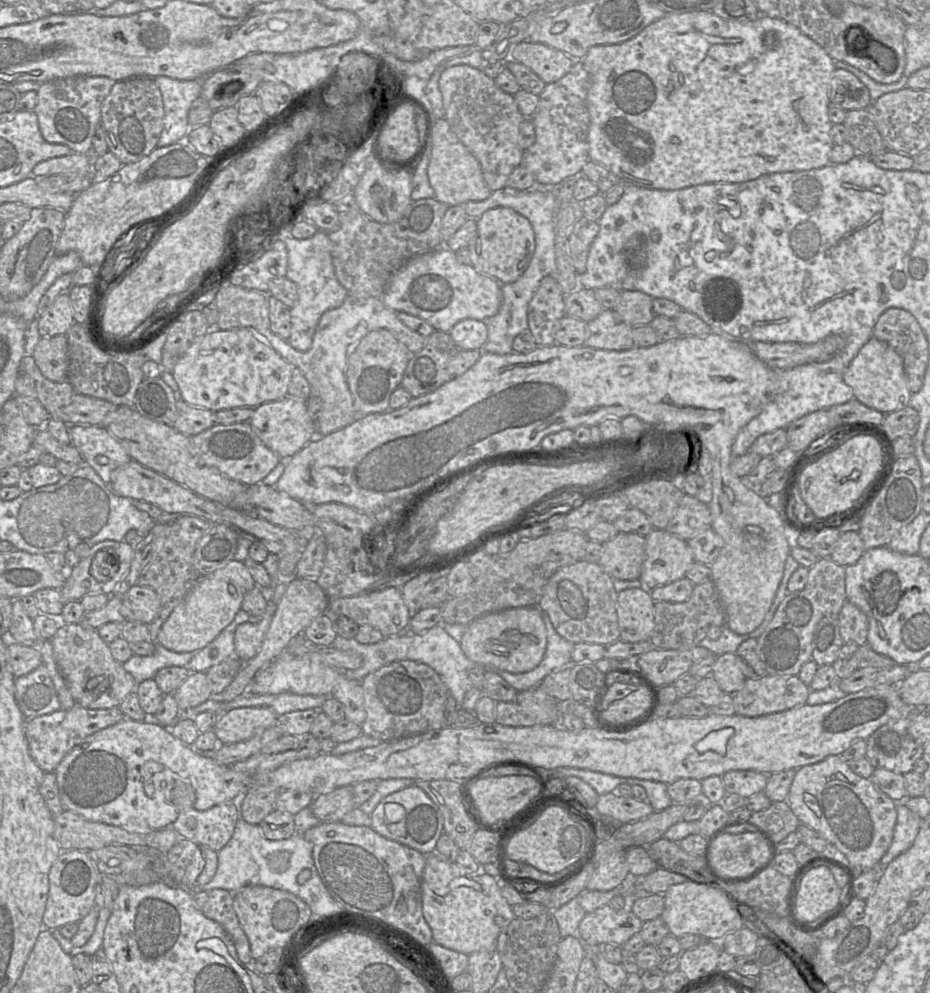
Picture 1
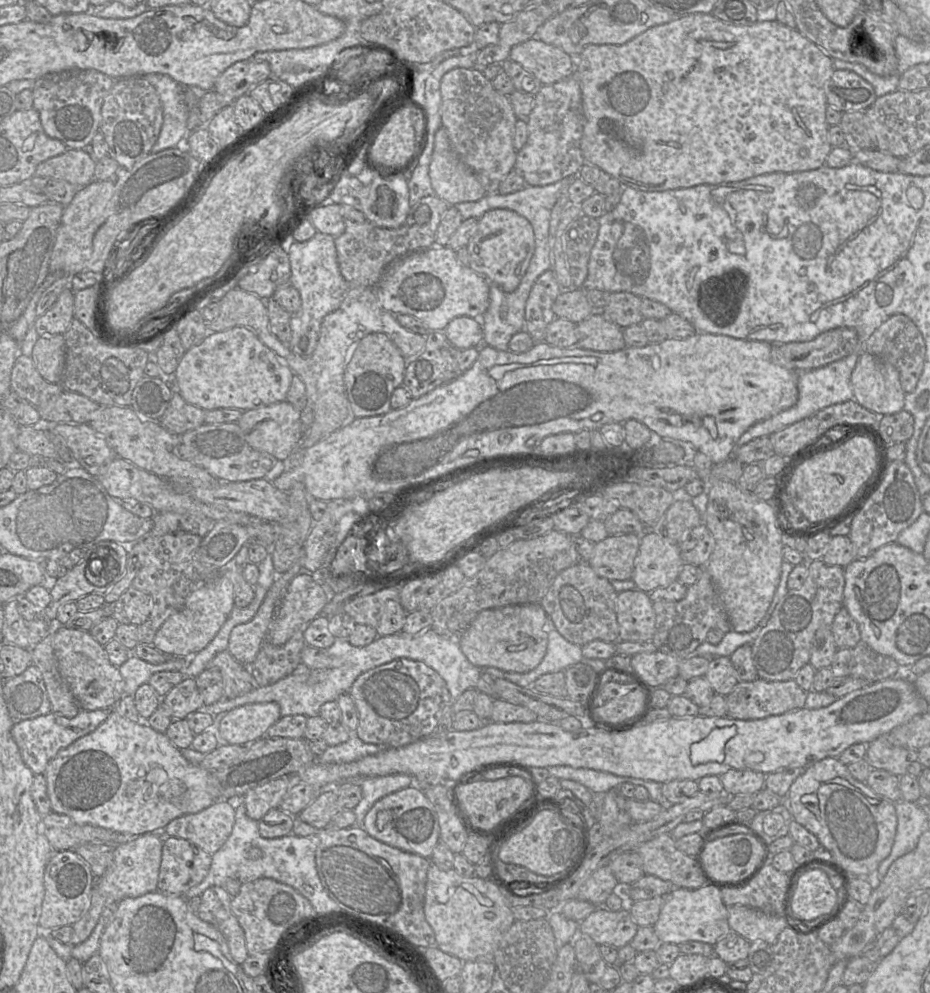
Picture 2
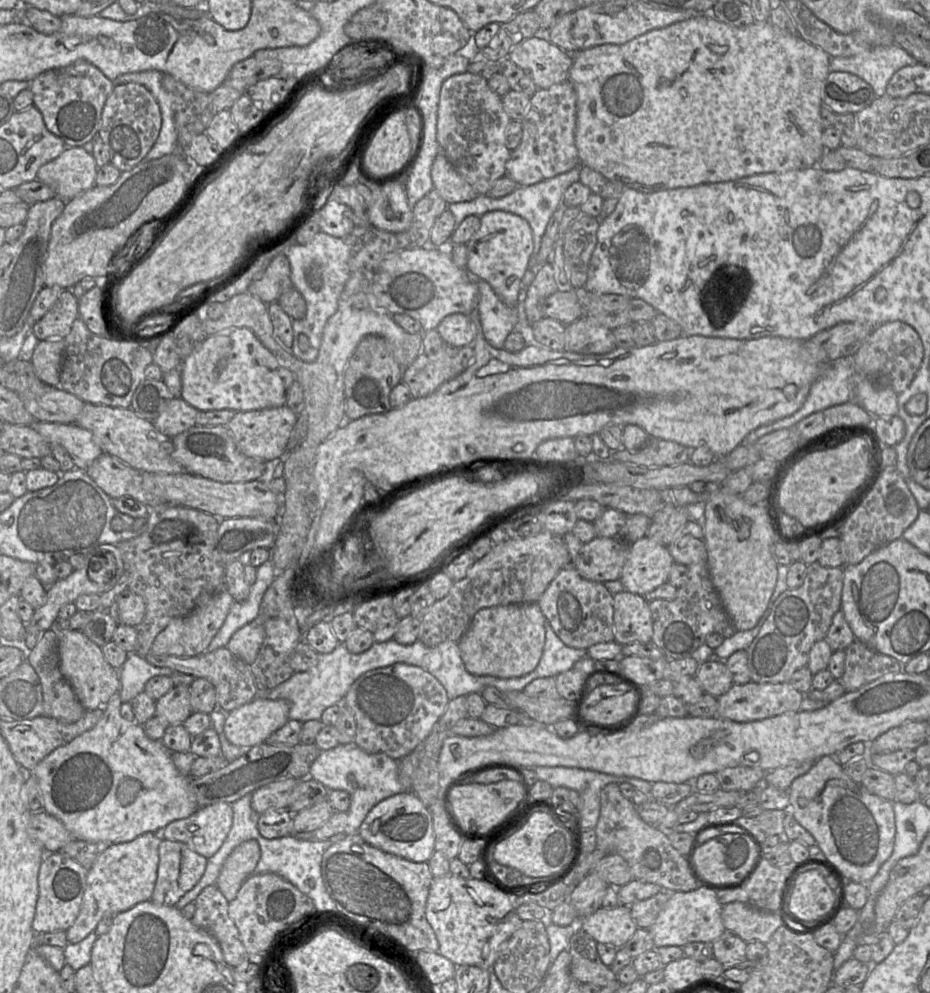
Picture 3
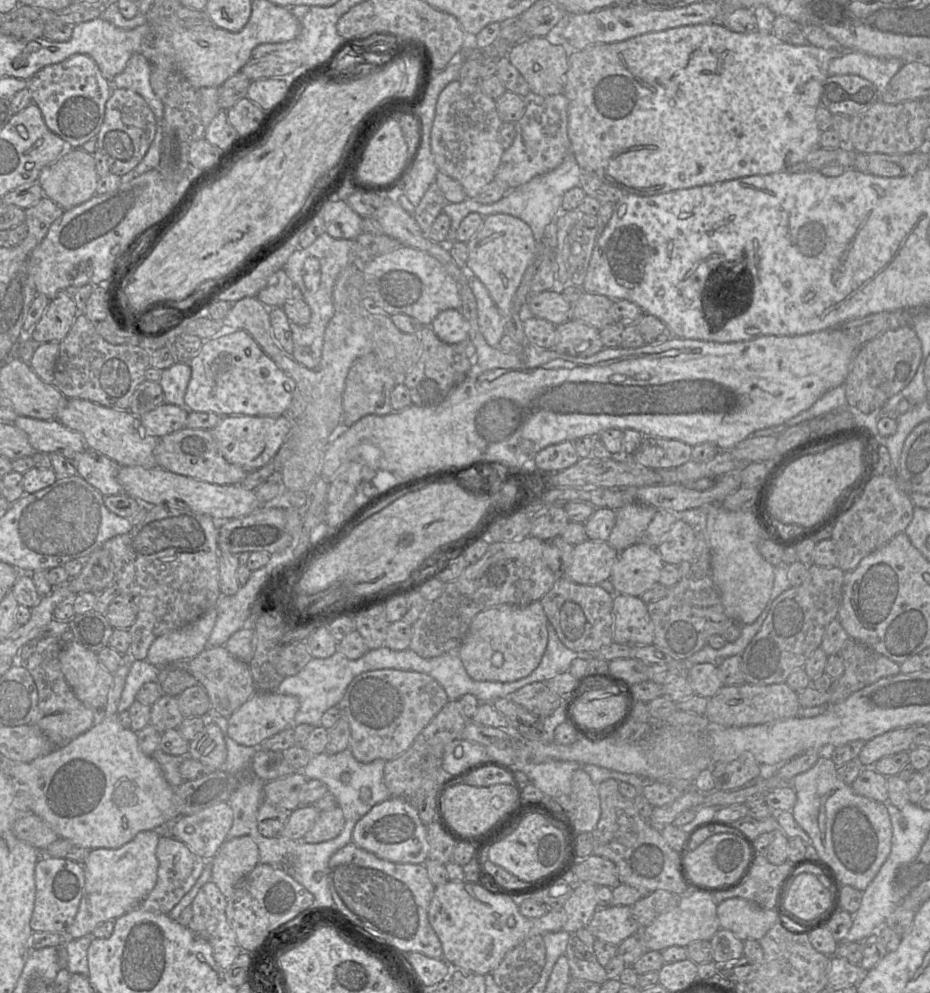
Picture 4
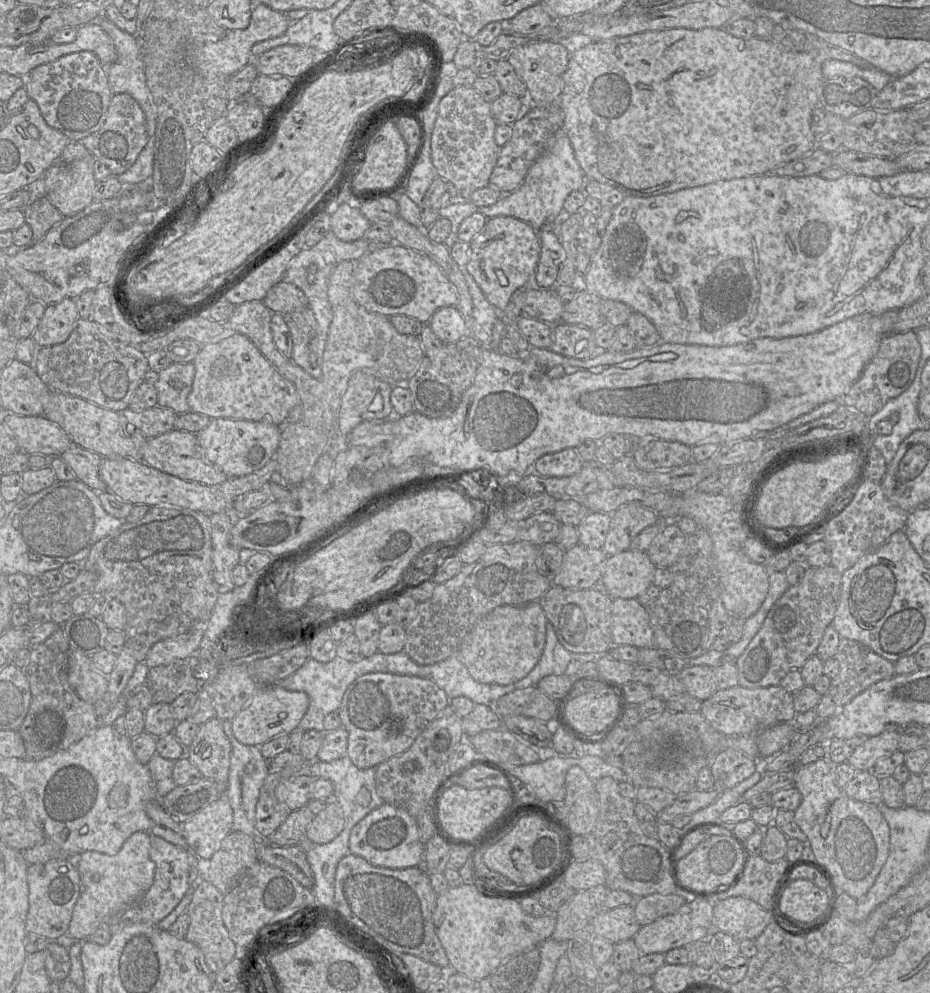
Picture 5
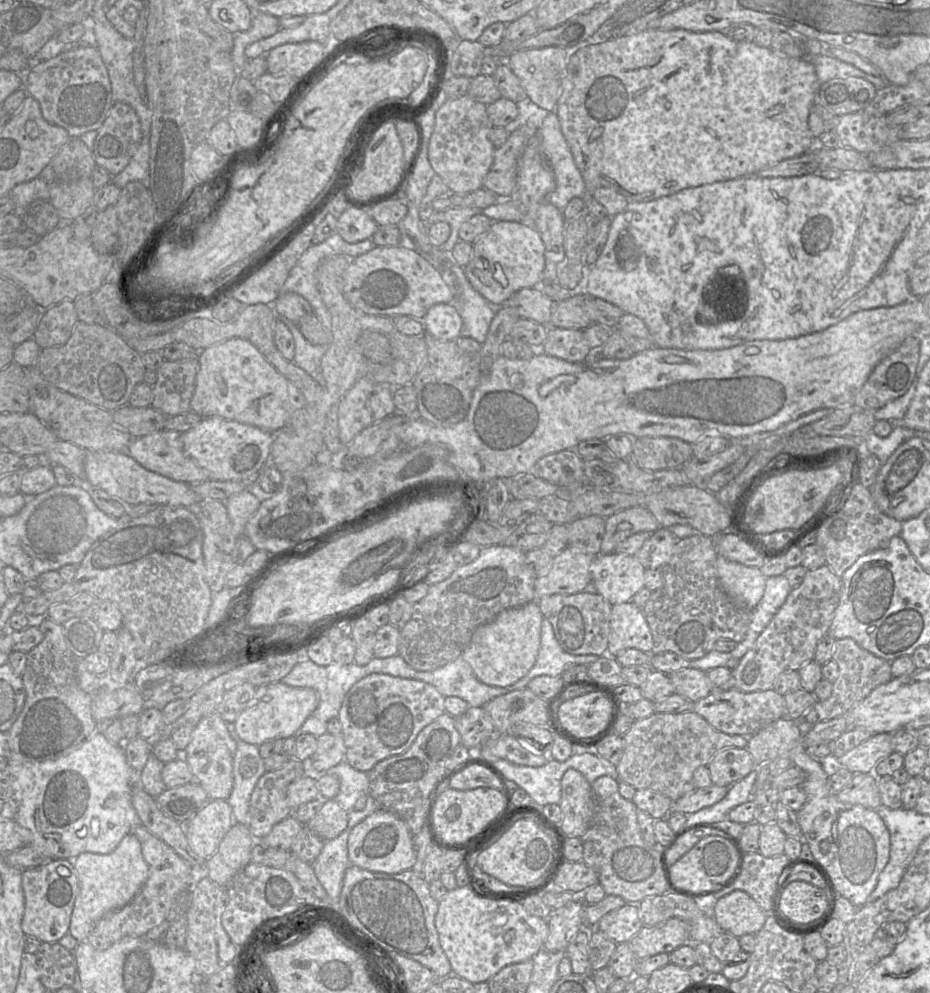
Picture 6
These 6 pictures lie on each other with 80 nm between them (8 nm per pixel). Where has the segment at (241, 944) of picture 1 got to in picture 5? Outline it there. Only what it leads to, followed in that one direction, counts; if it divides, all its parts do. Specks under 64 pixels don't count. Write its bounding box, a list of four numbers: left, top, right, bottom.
[185,880,237,973]

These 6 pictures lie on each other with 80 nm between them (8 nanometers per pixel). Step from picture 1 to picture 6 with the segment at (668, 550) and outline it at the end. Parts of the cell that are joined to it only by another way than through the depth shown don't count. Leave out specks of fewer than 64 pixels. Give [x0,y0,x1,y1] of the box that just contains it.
[590,552,645,605]

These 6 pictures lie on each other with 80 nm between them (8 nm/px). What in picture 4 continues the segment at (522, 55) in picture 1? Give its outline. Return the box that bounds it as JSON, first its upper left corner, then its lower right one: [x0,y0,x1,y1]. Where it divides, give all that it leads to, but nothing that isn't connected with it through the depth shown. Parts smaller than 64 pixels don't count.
[507,37,568,97]

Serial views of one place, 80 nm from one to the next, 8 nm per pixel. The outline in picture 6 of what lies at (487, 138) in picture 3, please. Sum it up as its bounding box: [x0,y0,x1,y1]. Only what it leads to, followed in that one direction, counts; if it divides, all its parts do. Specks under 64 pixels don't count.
[428,94,495,195]

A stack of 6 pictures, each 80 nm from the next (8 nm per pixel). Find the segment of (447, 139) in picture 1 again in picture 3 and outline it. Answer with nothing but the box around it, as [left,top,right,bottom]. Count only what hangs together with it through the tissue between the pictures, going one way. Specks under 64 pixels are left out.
[431,153,477,203]

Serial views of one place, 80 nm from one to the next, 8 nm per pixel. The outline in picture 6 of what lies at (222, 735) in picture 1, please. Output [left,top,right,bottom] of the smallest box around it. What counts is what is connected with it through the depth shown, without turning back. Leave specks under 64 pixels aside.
[234,681,318,746]

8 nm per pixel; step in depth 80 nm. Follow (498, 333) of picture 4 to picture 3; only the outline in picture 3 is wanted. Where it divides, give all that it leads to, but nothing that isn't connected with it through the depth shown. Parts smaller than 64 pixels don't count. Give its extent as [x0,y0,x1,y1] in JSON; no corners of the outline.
[476,267,536,349]

